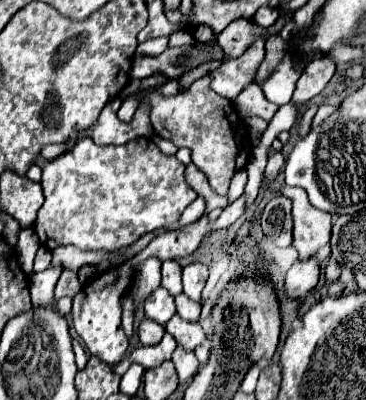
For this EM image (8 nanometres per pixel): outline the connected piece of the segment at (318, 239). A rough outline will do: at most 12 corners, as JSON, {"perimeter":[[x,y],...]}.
{"perimeter":[[304,189],[292,199],[294,249],[310,259],[330,241],[332,215],[310,205]]}

